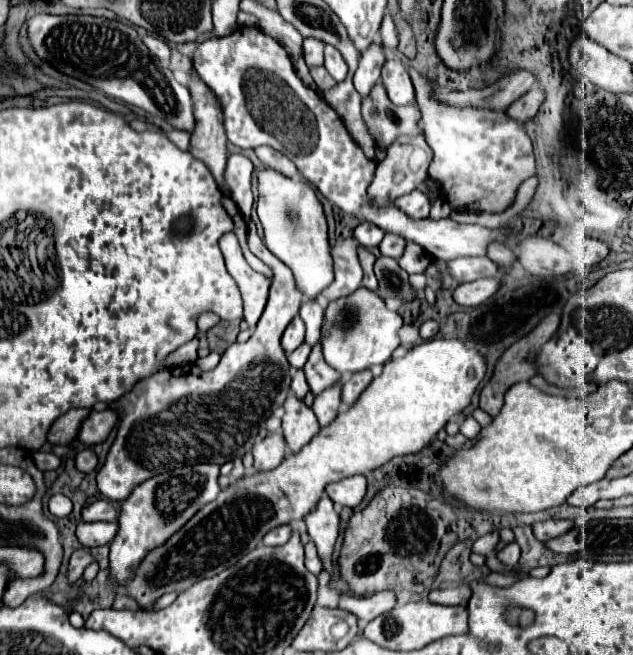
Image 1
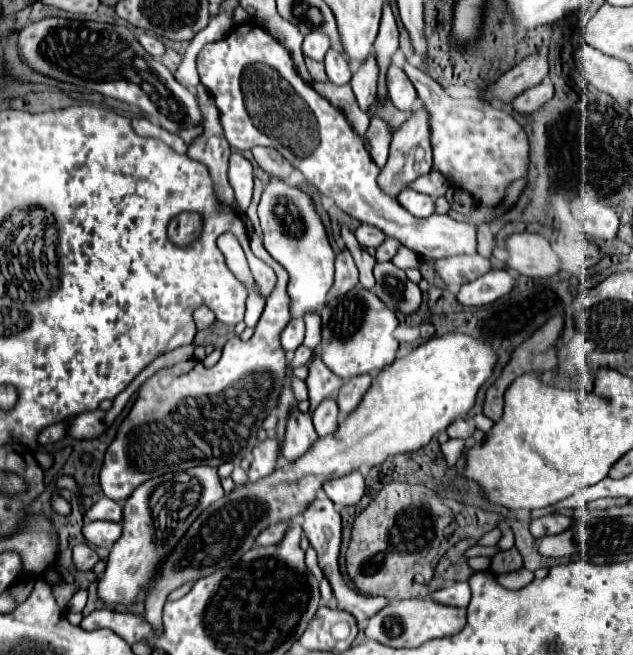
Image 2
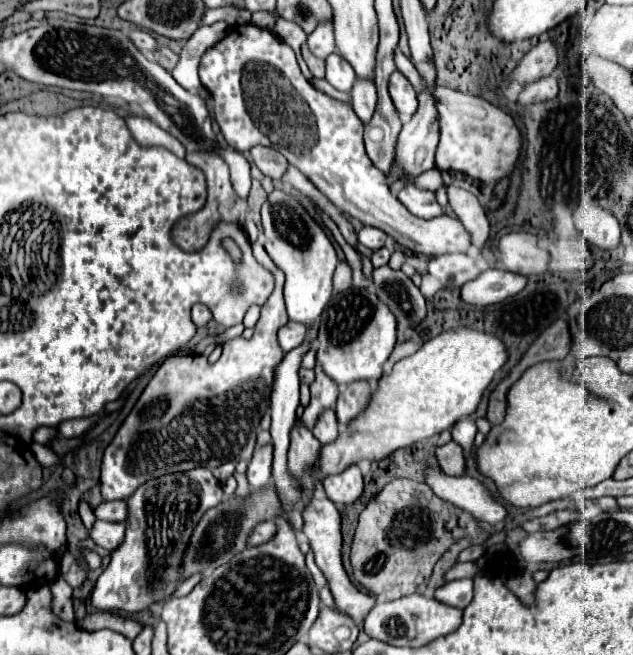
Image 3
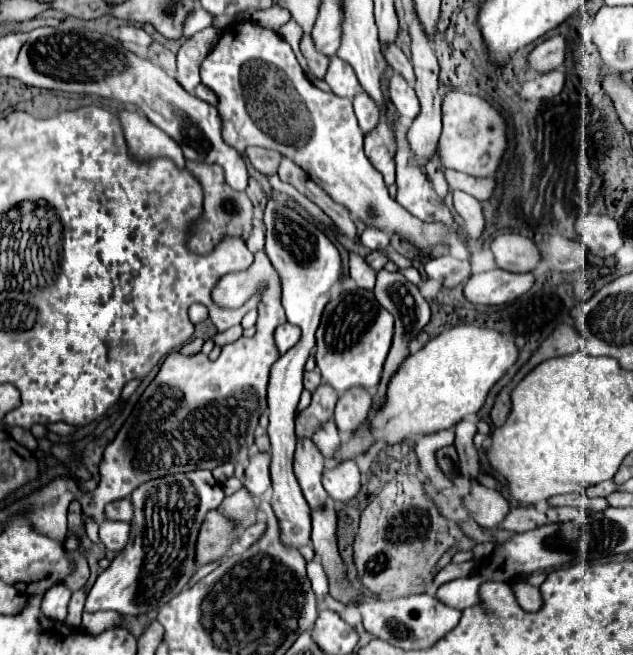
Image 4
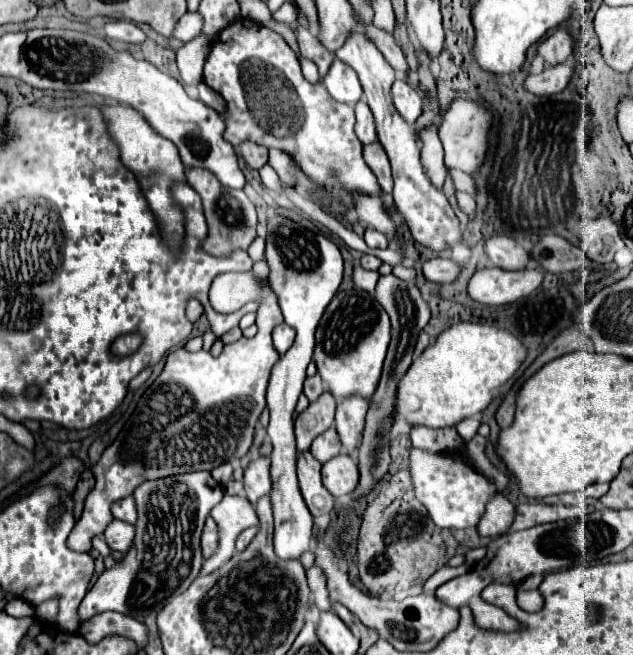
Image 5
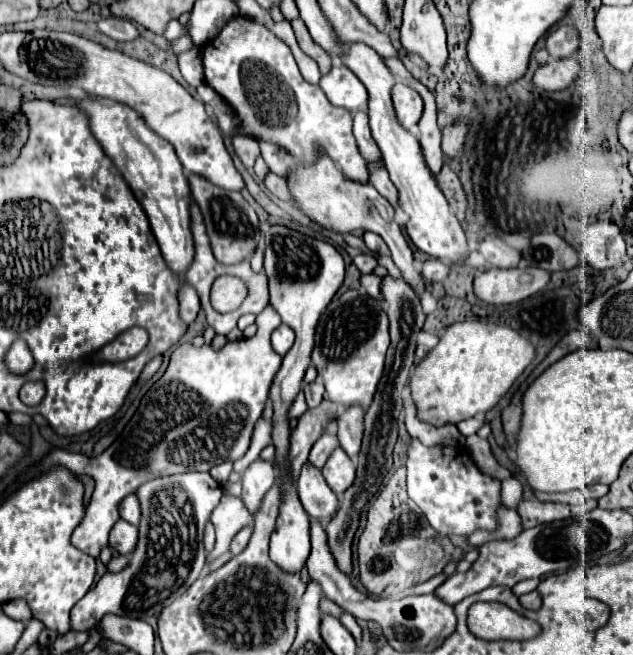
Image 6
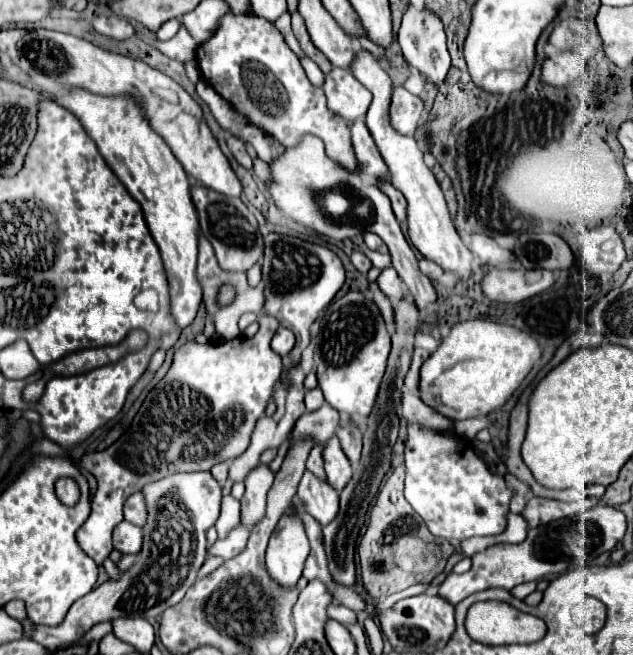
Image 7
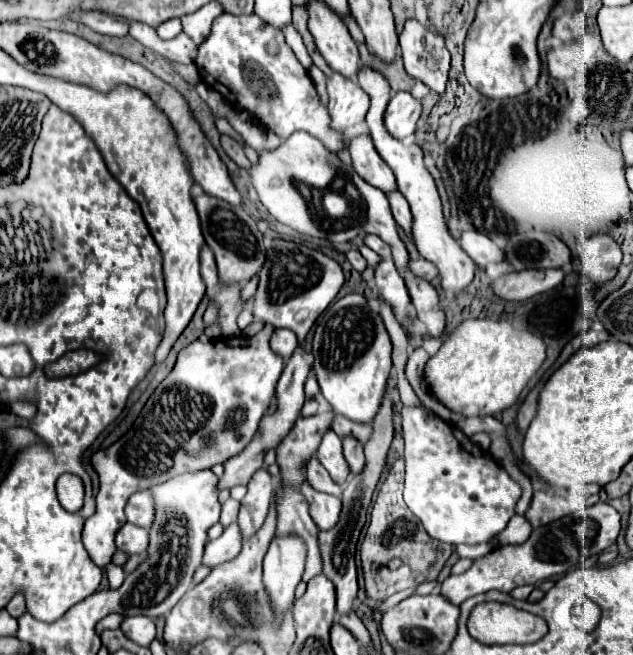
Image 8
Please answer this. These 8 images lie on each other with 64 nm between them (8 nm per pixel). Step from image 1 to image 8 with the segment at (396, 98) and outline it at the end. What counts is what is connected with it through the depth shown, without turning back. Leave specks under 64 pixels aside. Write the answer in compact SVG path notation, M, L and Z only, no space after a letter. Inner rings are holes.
M396 92L390 98L386 114L384 114L386 130L398 140L410 136L416 130L420 112L422 112L422 106L418 100L412 98L410 92Z

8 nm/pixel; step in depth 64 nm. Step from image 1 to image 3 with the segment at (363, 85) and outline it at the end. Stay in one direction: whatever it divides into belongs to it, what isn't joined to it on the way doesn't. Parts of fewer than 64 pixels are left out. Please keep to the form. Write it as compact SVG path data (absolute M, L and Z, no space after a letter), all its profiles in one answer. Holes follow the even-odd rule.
M358 78L356 88L352 88L350 96L356 116L362 120L362 124L370 124L376 110L376 86Z

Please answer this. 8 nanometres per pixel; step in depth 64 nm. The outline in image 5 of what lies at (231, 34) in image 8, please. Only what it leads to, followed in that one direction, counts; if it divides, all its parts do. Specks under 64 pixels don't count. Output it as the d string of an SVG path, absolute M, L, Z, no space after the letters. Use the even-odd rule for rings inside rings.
M246 18L232 22L224 32L220 32L220 36L216 36L216 40L212 40L212 48L204 64L204 82L226 100L228 112L224 138L232 146L250 140L266 148L278 148L290 154L302 172L314 182L324 180L328 172L336 172L336 180L340 180L344 188L352 188L352 192L380 192L372 170L366 168L362 158L362 144L354 134L354 108L348 104L336 104L324 86L306 82L294 52L276 32Z

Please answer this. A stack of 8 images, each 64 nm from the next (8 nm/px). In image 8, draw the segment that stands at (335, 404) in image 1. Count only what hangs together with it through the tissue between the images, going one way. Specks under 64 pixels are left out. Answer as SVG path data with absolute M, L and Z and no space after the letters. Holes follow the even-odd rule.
M310 460L308 464L308 482L314 490L342 498L342 486L338 486L336 482L332 482L332 478L328 476L328 472L324 468L320 468L320 464L316 464L316 460Z

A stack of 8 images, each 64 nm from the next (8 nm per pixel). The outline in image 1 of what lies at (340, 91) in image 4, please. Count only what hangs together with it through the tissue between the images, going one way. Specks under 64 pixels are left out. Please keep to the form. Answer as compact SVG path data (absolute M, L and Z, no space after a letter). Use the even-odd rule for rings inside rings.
M326 46L326 50L324 50L324 68L330 72L330 76L336 82L342 82L348 76L348 64L340 56L340 52L332 46Z

